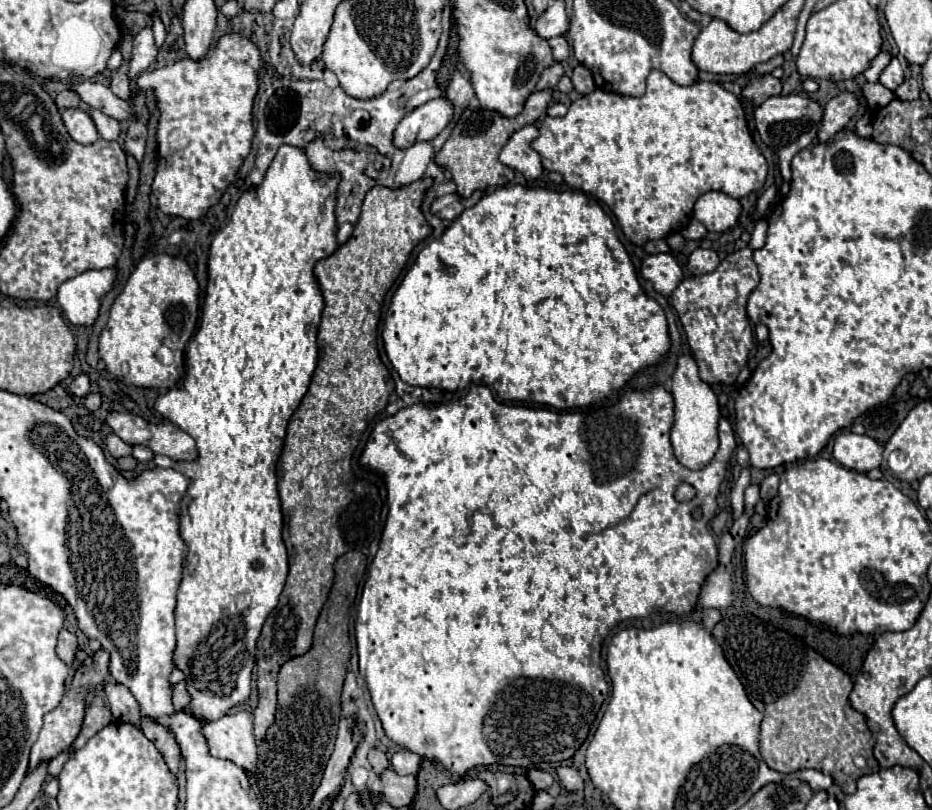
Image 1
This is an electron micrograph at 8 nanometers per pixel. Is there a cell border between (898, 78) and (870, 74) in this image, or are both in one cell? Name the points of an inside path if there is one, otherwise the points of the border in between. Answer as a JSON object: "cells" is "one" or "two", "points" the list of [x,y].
{"cells":"two","points":[[878,82],[878,78],[880,78],[882,70],[884,70],[884,68],[886,68],[886,66],[890,64],[890,60],[892,60],[893,57]]}

